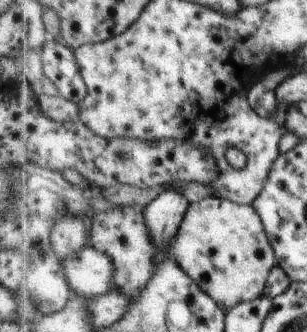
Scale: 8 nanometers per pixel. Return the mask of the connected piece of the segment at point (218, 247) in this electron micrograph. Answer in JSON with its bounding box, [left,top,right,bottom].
[171,195,279,310]

